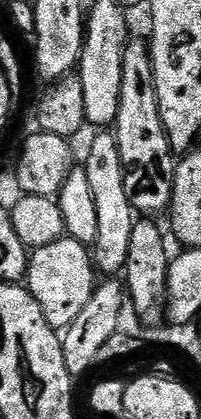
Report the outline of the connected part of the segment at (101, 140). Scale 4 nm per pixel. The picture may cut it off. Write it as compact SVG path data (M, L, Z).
M101 130L89 144L83 167L95 194L95 211L99 217L99 238L95 245L95 268L101 274L117 274L127 262L127 249L131 246L131 230L135 223L135 209L127 198L125 171L119 158L116 135L109 130Z

